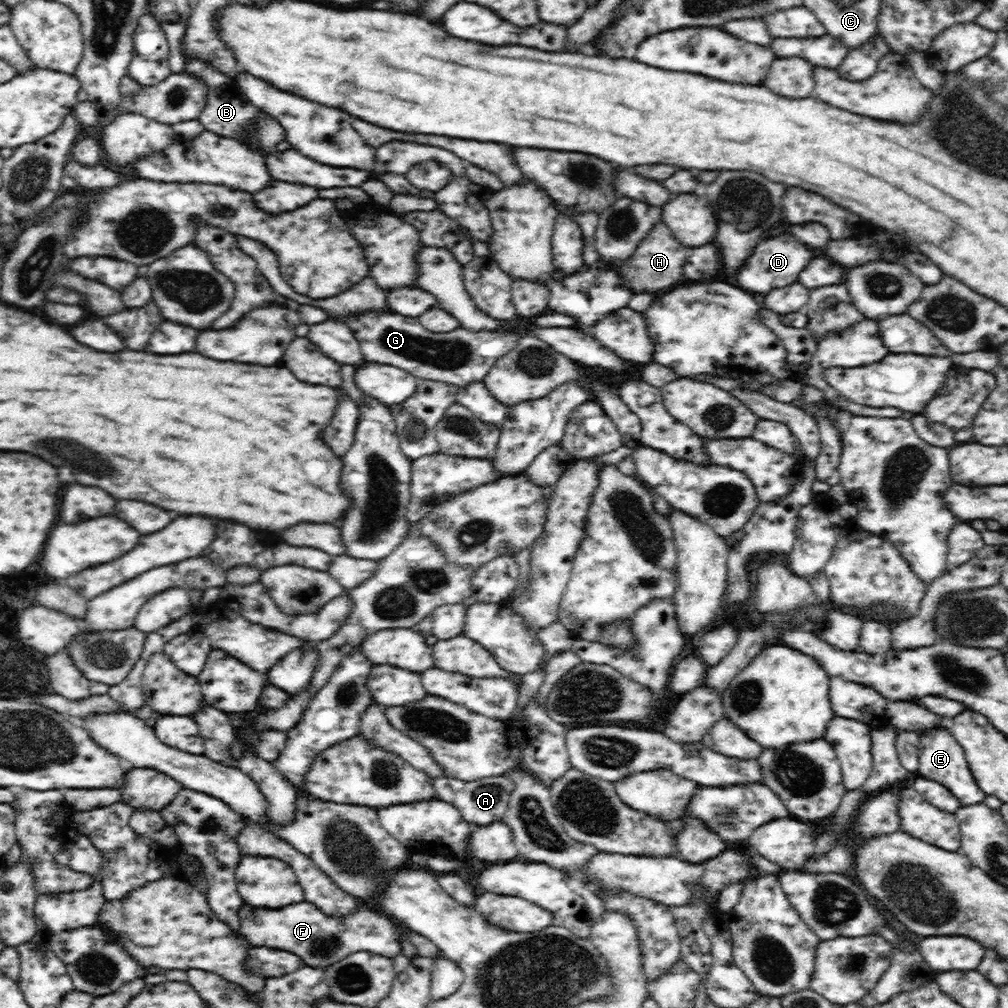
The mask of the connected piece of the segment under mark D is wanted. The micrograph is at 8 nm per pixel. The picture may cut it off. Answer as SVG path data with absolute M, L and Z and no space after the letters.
M778 236L778 238L770 238L760 242L754 248L754 254L750 256L750 260L746 262L746 266L738 272L736 282L740 284L740 288L744 291L752 290L754 294L760 292L766 295L767 292L774 288L784 288L792 282L796 282L796 276L808 266L808 262L814 258L814 252L808 250L804 244L800 244L794 236Z

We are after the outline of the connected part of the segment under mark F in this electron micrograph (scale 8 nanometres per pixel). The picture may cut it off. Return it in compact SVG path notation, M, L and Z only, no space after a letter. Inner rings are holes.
M299 902L268 910L242 904L238 910L240 930L252 947L277 948L291 952L302 959L303 966L324 969L354 952L371 952L393 959L401 952L398 943L398 924L391 918L378 912L356 909L349 915L332 918L318 910L314 904Z

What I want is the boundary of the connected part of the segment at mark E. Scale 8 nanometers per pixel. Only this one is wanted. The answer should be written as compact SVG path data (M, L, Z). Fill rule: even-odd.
M946 728L928 730L928 732L920 734L920 740L922 740L922 744L920 744L918 774L922 774L924 778L934 780L946 786L962 802L962 806L983 802L987 794L982 792L978 785L976 785L976 781L972 778L973 775L966 760L964 750L960 748L960 744L954 740L952 734Z

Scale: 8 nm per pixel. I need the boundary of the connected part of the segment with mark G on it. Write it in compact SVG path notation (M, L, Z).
M366 312L338 320L344 320L344 324L352 328L368 362L394 365L420 381L425 379L447 382L460 388L471 382L482 381L492 368L492 362L496 362L504 354L507 355L521 337L510 330L472 332L460 326L452 332L430 332L420 324L419 319L382 312Z

